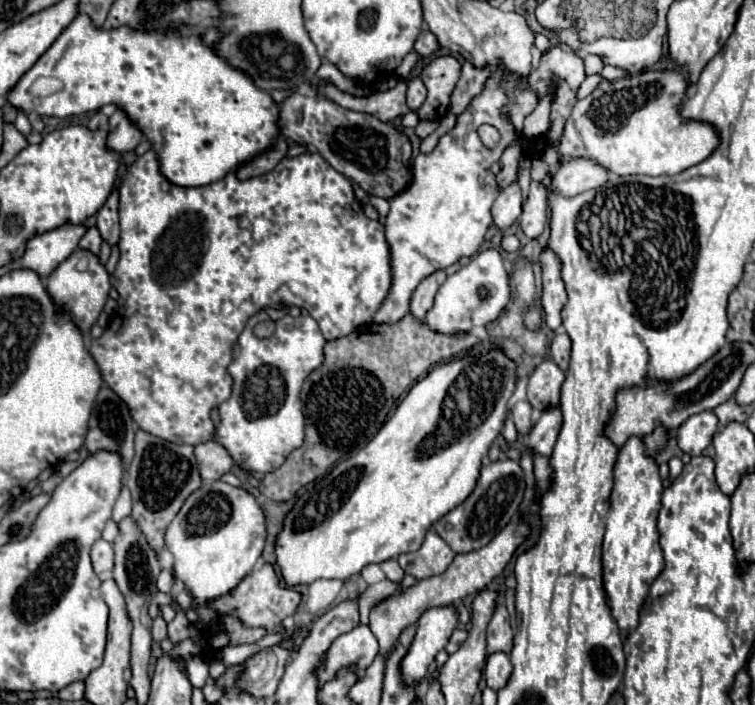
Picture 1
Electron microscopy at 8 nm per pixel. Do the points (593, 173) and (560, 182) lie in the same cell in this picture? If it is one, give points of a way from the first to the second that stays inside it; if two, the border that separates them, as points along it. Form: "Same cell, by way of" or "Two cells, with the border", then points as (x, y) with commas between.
Same cell, by way of (576, 178)

